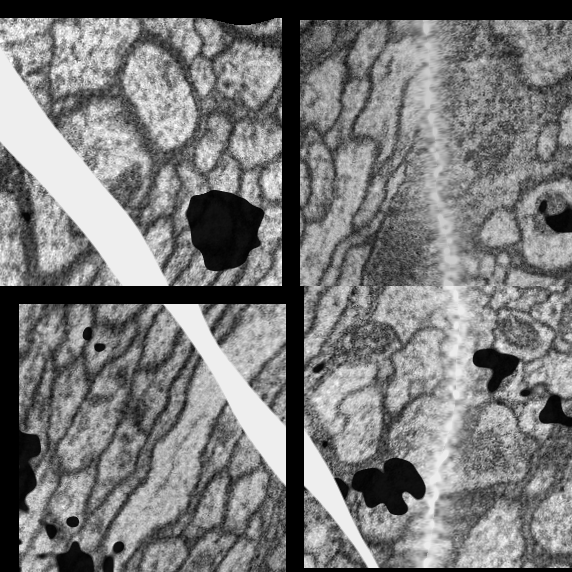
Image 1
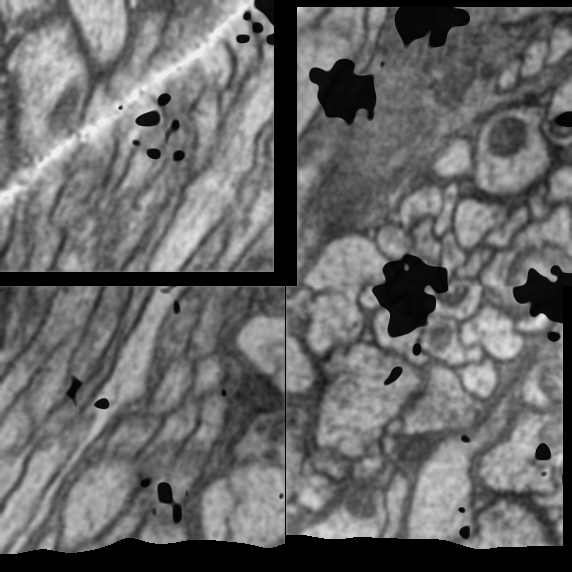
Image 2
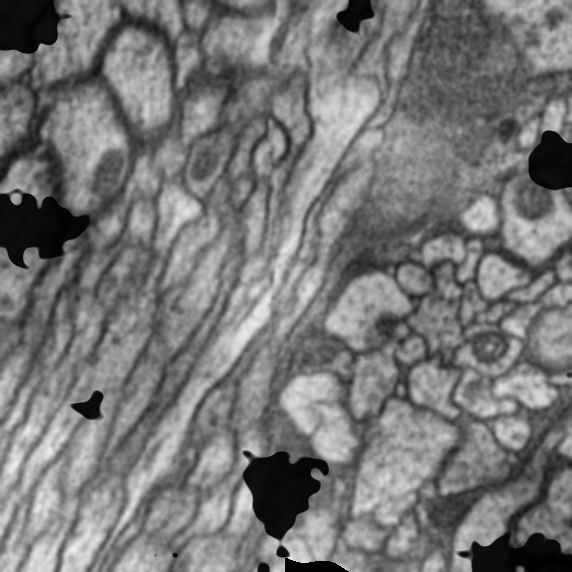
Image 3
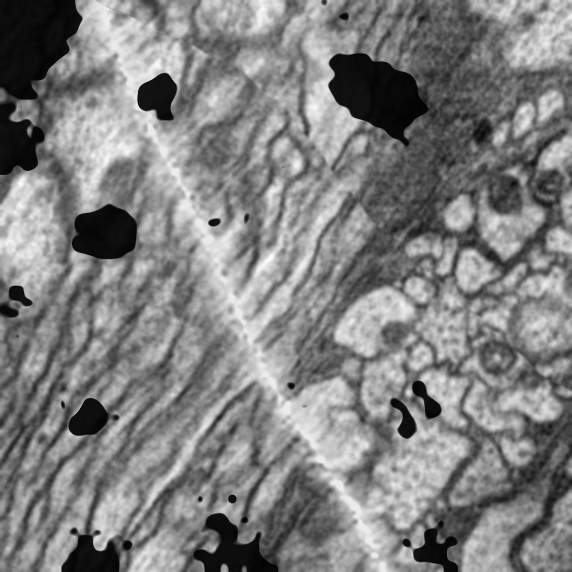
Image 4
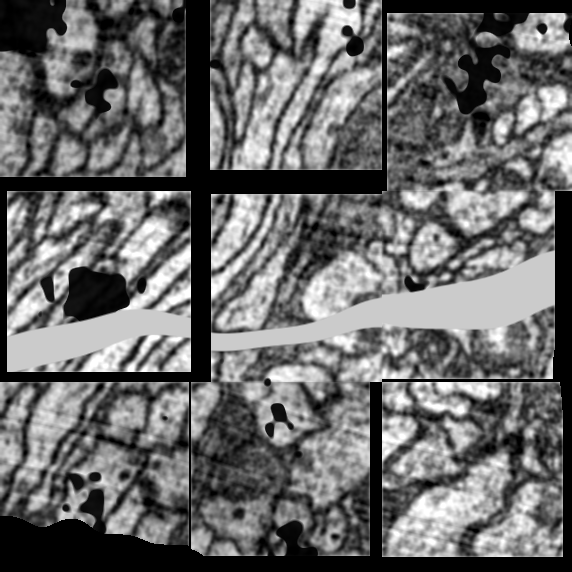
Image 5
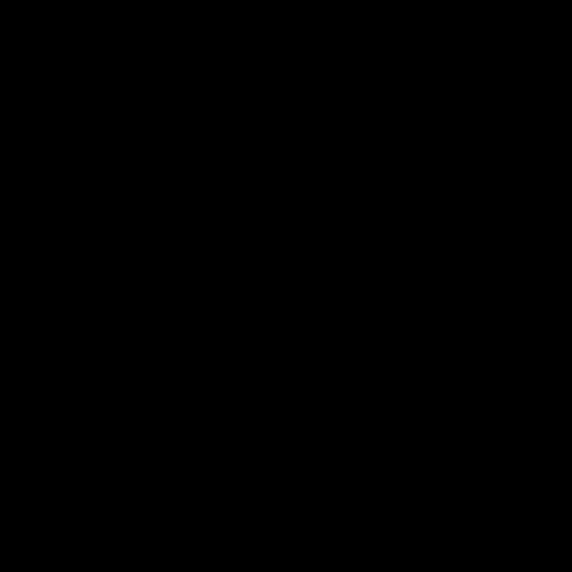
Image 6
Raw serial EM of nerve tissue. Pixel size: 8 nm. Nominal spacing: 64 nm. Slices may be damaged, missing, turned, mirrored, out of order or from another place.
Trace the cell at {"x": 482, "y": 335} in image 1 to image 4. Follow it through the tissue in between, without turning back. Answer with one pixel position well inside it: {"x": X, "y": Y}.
{"x": 443, "y": 326}

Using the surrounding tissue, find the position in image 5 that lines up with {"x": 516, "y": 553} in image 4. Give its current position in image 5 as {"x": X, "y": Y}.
{"x": 467, "y": 540}

